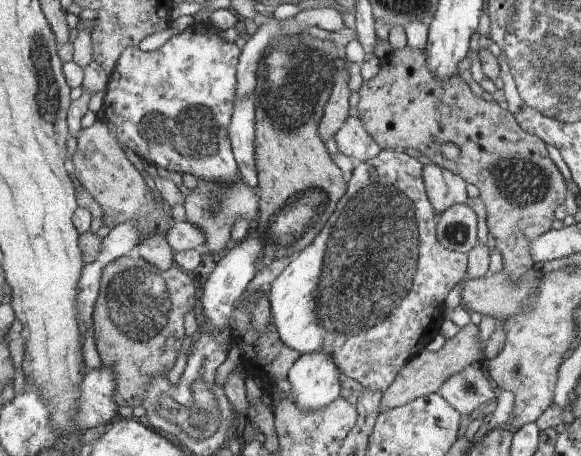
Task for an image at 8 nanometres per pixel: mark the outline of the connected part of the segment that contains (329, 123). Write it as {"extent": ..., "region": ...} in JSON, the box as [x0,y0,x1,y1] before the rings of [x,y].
{"extent":[319,61,351,141],"region":[[[340,61],[337,63],[336,80],[334,90],[326,104],[325,112],[320,123],[319,130],[324,141],[335,138],[341,128],[349,120],[349,98],[351,98],[351,89],[349,88],[349,72],[346,64]]]}

